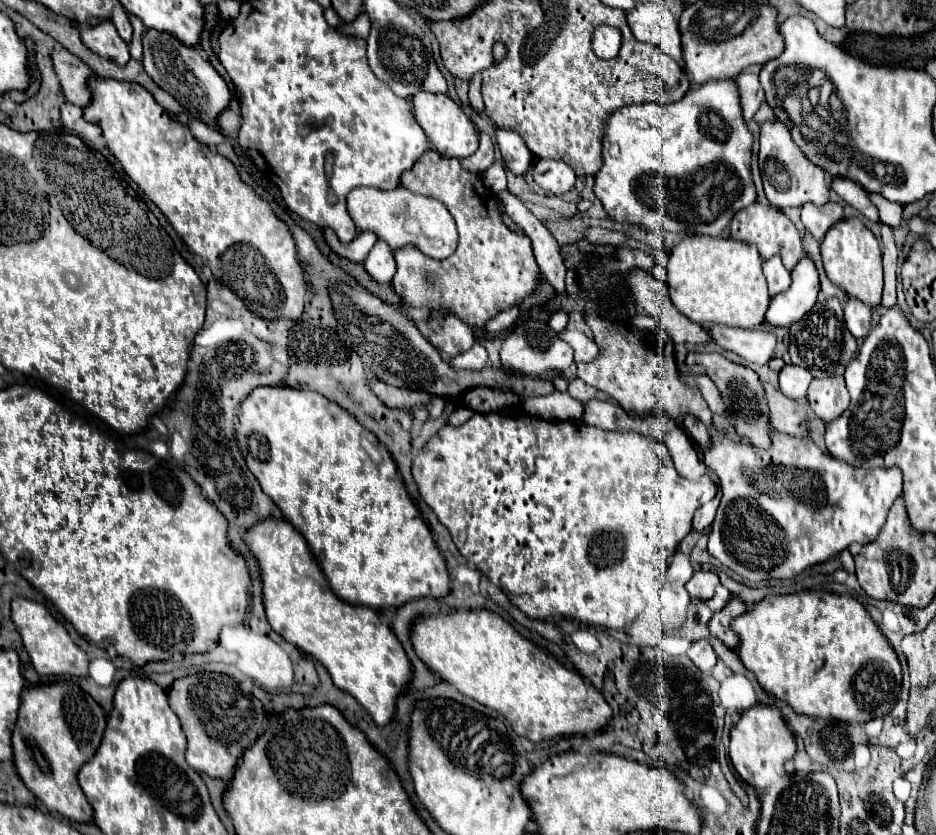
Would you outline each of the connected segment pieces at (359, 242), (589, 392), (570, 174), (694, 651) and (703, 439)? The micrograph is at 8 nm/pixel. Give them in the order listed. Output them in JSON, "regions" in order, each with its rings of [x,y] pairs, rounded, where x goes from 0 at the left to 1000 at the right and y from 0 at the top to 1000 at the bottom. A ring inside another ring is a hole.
{"regions":[[[[346,274],[346,286],[359,305],[363,305],[372,313],[378,313],[378,315],[387,315],[404,289],[404,284],[400,284],[400,279],[385,279],[372,293],[368,293],[361,289],[361,284],[359,284],[359,279],[355,279],[355,274]]],[[[618,451],[615,454],[611,454],[609,459],[607,459],[607,471],[615,478],[615,480],[620,480],[620,483],[628,483],[630,478],[635,478],[637,475],[637,463],[630,463],[630,461],[626,461],[624,456],[620,456]]],[[[577,190],[571,200],[571,214],[583,231],[605,231],[613,224],[615,207],[603,193],[592,190]]],[[[744,768],[737,772],[737,780],[735,780],[735,787],[739,789],[739,794],[750,804],[750,806],[759,806],[761,799],[765,796],[767,787],[763,782],[763,777],[759,775],[756,768]]],[[[733,499],[733,502],[729,504],[729,509],[731,509],[733,519],[741,526],[741,531],[744,531],[748,538],[759,535],[759,519],[756,519],[754,509],[750,509],[748,504],[744,504],[744,502],[739,502],[739,499]]]]}

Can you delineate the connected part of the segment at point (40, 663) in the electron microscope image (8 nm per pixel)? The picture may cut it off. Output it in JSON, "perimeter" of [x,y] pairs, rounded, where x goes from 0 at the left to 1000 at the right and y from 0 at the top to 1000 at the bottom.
{"perimeter":[[[17,715],[17,717],[13,717],[11,729],[13,729],[13,746],[19,753],[24,770],[26,770],[41,808],[66,808],[66,806],[85,808],[85,811],[94,808],[92,782],[79,772],[73,756],[68,753],[68,749],[62,746],[45,722],[38,722],[28,715]]]}

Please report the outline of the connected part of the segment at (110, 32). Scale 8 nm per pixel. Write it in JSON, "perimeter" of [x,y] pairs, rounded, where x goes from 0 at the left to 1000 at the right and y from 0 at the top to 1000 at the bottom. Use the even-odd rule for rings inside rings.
{"perimeter":[[[107,28],[103,32],[88,32],[85,47],[96,61],[105,63],[111,71],[122,73],[124,78],[135,78],[139,71],[137,54],[128,47],[120,28]]]}

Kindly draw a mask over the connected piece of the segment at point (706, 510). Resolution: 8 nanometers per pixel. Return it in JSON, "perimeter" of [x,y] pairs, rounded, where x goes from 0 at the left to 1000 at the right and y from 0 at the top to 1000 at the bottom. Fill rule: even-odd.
{"perimeter":[[[767,588],[767,592],[759,600],[759,602],[752,602],[752,605],[744,612],[741,626],[739,626],[739,629],[741,629],[741,636],[752,636],[752,634],[756,634],[756,631],[761,629],[768,602],[769,588]]]}

